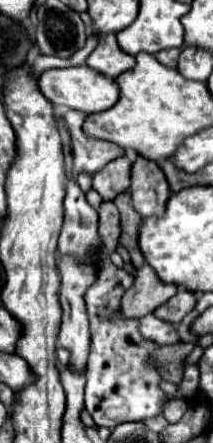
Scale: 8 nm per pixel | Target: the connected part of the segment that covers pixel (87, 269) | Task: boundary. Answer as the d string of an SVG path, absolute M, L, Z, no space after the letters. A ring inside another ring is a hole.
M60 256L58 270L60 270L60 276L62 276L62 284L60 284L62 326L60 326L58 344L62 348L70 350L70 364L68 364L68 368L72 372L84 372L86 370L86 362L88 362L88 350L90 350L90 332L88 332L88 316L86 316L86 308L84 308L84 292L94 282L96 268L94 268L92 262L80 264L80 262L72 260L72 256Z

